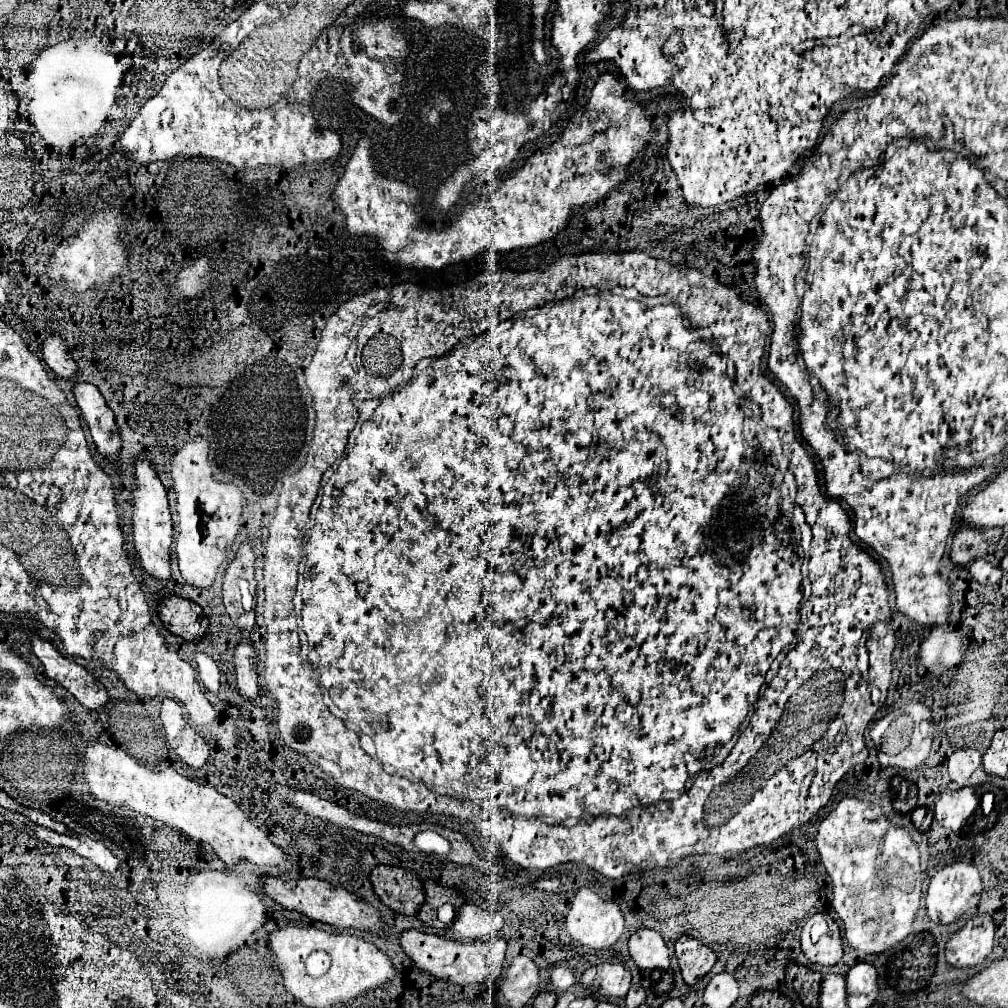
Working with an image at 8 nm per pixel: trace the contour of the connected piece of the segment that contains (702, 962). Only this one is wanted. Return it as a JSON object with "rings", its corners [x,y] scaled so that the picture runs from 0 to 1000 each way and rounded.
{"rings":[[[677,928],[671,934],[671,949],[675,955],[677,969],[683,977],[688,977],[696,969],[700,969],[712,951],[704,939],[696,938],[692,932],[687,932],[683,928]]]}

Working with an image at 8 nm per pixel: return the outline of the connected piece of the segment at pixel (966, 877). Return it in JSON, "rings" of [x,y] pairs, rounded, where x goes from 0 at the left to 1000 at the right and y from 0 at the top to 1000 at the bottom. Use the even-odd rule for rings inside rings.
{"rings":[[[960,856],[938,858],[923,874],[923,880],[921,880],[921,886],[919,886],[921,908],[929,916],[942,918],[946,914],[954,912],[964,900],[970,898],[972,886],[974,886],[974,874],[972,874],[972,866],[970,866],[970,862],[966,858],[960,858]]]}

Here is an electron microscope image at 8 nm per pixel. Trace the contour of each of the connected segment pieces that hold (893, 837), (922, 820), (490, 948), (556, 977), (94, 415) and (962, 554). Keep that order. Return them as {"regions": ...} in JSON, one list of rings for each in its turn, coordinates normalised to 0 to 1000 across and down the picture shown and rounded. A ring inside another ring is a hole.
{"regions":[[[[837,791],[831,797],[831,801],[813,816],[810,838],[813,844],[815,856],[821,868],[825,870],[825,876],[827,876],[825,900],[837,914],[837,928],[843,939],[859,947],[871,947],[889,939],[895,932],[899,932],[905,924],[905,914],[913,900],[915,874],[917,874],[913,864],[911,840],[905,834],[903,826],[895,820],[887,820],[875,809],[873,801],[849,791]]],[[[911,801],[903,807],[905,811],[905,816],[907,820],[913,824],[913,826],[919,826],[923,822],[923,816],[925,816],[925,805],[921,801]]],[[[401,924],[397,928],[397,938],[419,963],[427,965],[433,971],[442,971],[456,977],[464,977],[464,975],[486,977],[488,973],[492,973],[500,961],[500,951],[502,951],[502,941],[504,941],[502,932],[496,932],[496,930],[490,930],[486,934],[456,936],[456,934],[440,932],[435,928],[417,926],[417,924]]],[[[552,957],[552,959],[548,961],[548,977],[550,977],[550,981],[554,981],[554,983],[563,983],[563,981],[569,977],[569,965],[567,965],[563,959]]],[[[77,380],[73,384],[73,392],[77,398],[77,404],[81,406],[81,412],[89,424],[91,438],[95,441],[95,447],[105,453],[111,461],[117,459],[121,436],[117,430],[117,424],[113,420],[113,410],[103,400],[103,394],[93,382]]],[[[950,525],[944,539],[944,561],[958,563],[968,555],[970,549],[976,549],[982,541],[990,539],[994,533],[994,525],[982,525],[980,529],[968,529],[968,525]]]]}

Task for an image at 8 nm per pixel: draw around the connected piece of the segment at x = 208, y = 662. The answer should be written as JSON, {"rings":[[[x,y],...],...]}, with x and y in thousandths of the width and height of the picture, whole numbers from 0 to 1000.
{"rings":[[[194,648],[194,660],[196,660],[196,668],[198,668],[202,682],[208,688],[216,688],[218,686],[218,664],[216,664],[216,660],[202,648]]]}

